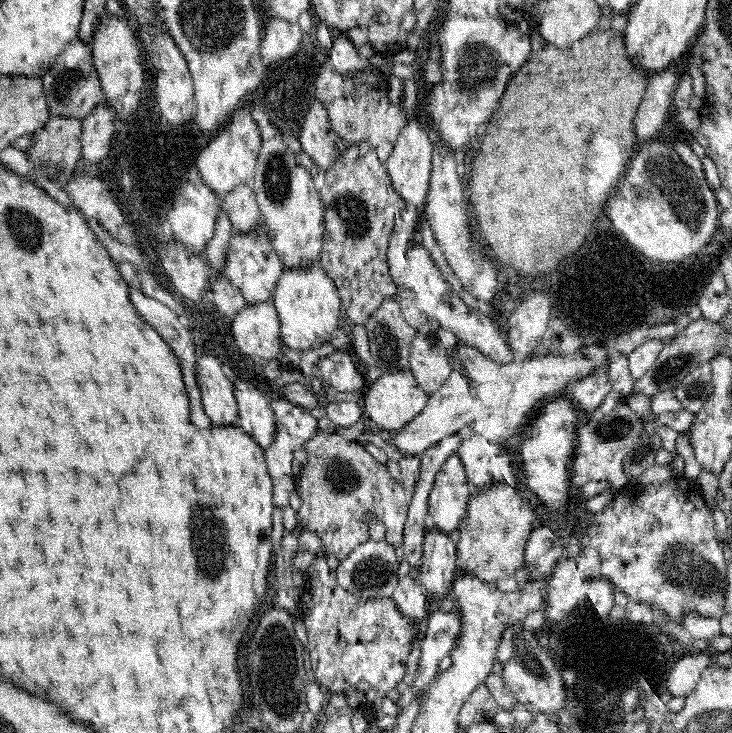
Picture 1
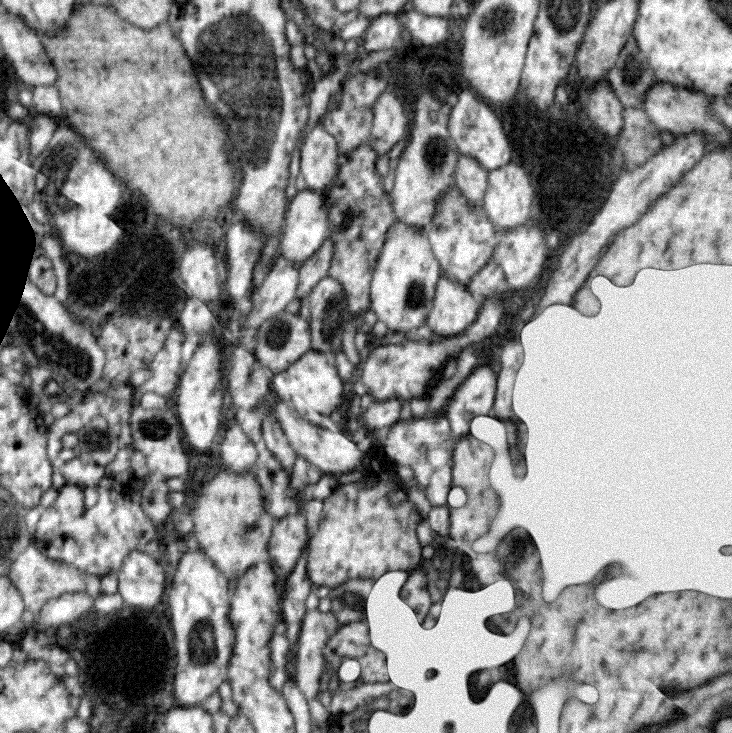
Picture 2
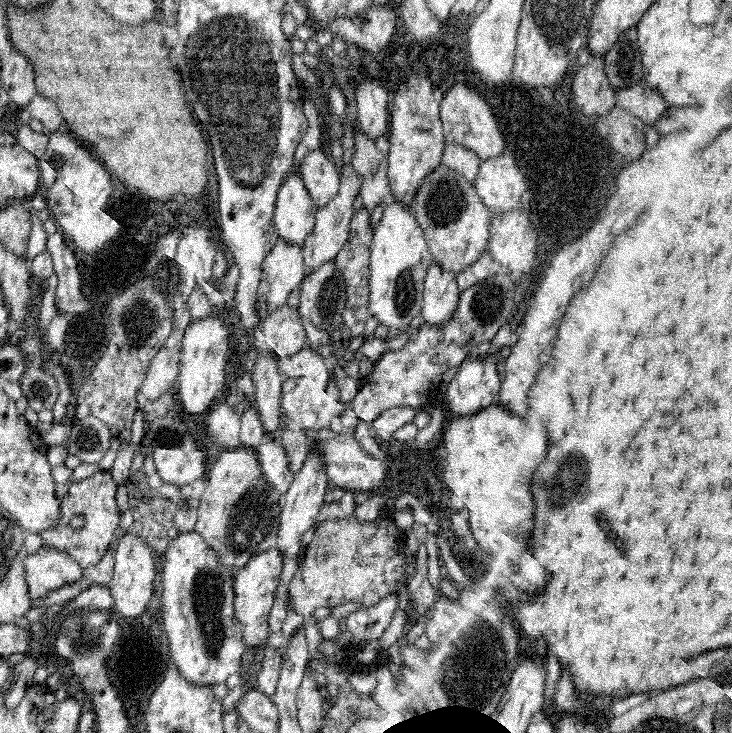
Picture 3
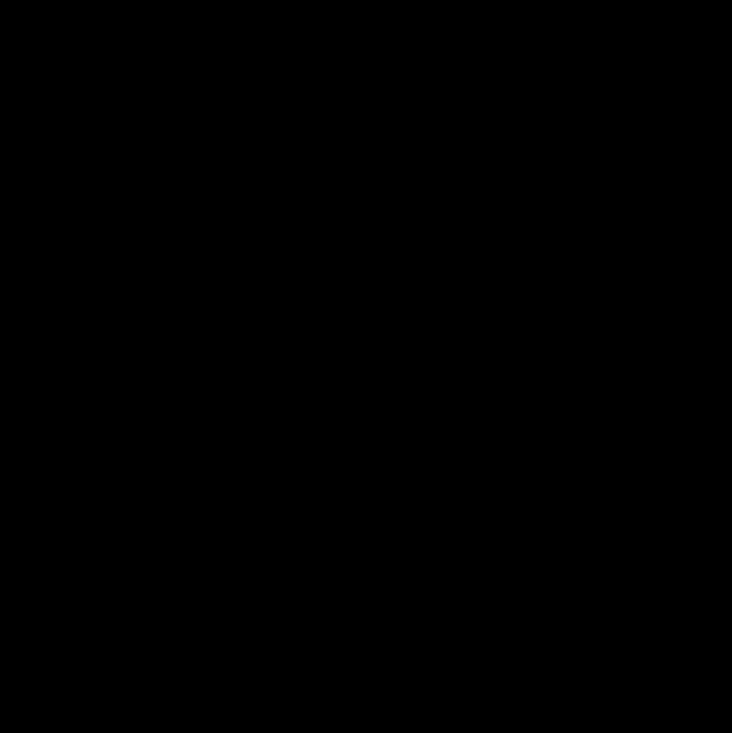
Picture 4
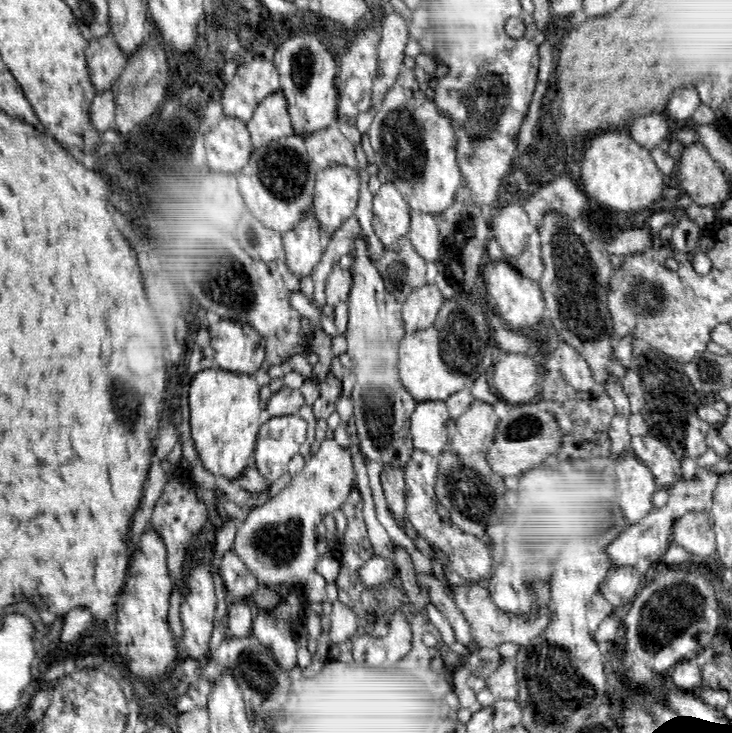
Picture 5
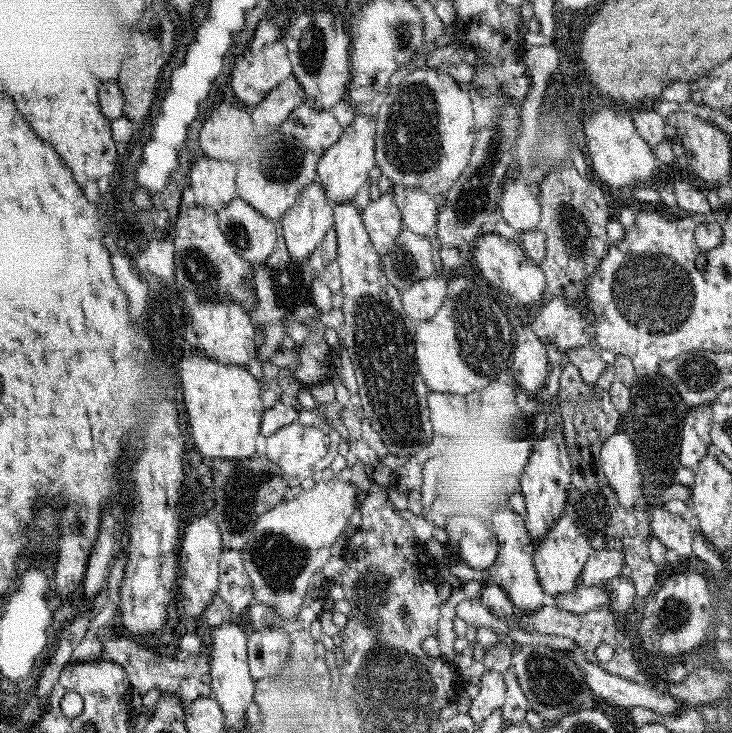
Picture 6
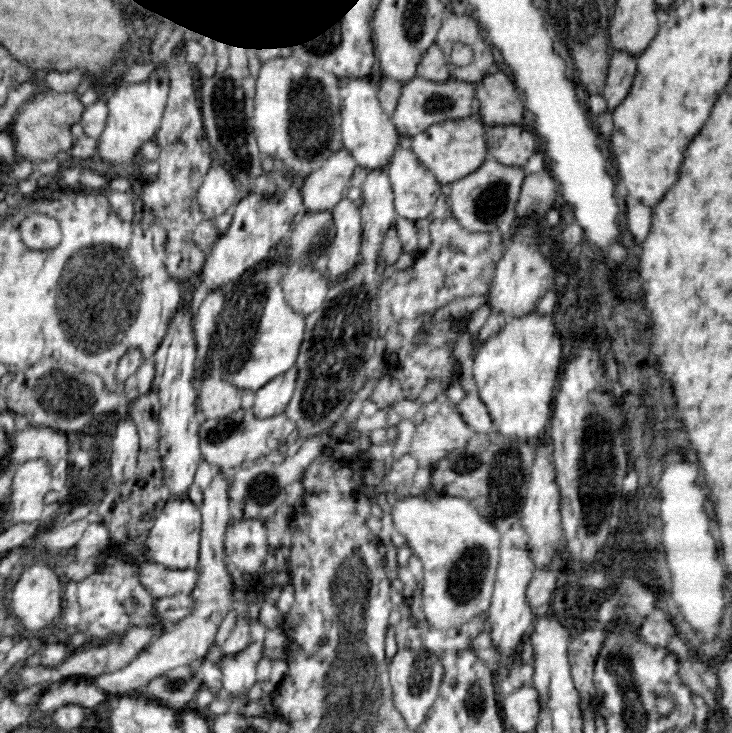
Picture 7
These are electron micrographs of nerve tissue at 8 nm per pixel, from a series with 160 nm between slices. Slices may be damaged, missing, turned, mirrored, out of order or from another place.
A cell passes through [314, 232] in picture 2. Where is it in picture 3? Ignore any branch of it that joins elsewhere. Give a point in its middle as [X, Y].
[295, 216]

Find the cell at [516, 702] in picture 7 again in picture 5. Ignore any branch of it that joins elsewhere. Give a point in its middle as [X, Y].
[193, 728]

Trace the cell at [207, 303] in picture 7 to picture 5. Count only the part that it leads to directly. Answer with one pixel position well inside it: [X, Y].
[514, 376]

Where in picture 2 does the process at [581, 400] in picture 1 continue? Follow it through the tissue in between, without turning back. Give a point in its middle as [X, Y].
[167, 367]

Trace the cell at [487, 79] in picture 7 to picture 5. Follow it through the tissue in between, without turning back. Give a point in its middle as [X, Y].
[226, 146]

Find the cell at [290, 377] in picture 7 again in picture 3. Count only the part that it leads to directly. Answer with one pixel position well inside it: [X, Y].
[274, 462]

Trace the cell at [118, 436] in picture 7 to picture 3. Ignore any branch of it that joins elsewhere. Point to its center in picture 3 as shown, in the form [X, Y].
[134, 581]

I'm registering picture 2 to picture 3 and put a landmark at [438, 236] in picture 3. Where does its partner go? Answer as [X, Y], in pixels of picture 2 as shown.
[443, 230]

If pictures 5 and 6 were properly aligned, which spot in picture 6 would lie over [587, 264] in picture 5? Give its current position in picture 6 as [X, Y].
[595, 257]

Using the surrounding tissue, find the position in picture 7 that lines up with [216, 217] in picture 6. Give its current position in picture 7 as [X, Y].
[513, 198]

